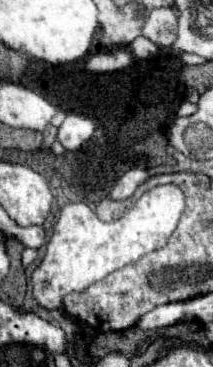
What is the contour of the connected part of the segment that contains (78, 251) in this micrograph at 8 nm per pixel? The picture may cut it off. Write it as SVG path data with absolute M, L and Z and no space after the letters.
M158 185L146 191L134 207L120 219L104 223L86 203L68 203L62 207L46 255L32 275L34 299L46 309L60 309L62 299L72 291L84 291L102 281L116 269L122 269L142 255L164 247L174 233L184 211L184 193L176 185Z

